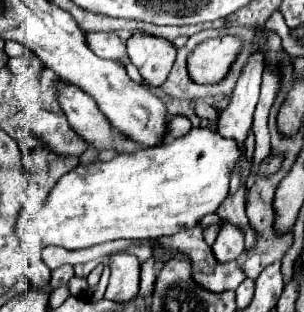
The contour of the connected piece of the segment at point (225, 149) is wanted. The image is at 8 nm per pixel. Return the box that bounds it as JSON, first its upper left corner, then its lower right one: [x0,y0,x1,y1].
[41,128,285,250]

